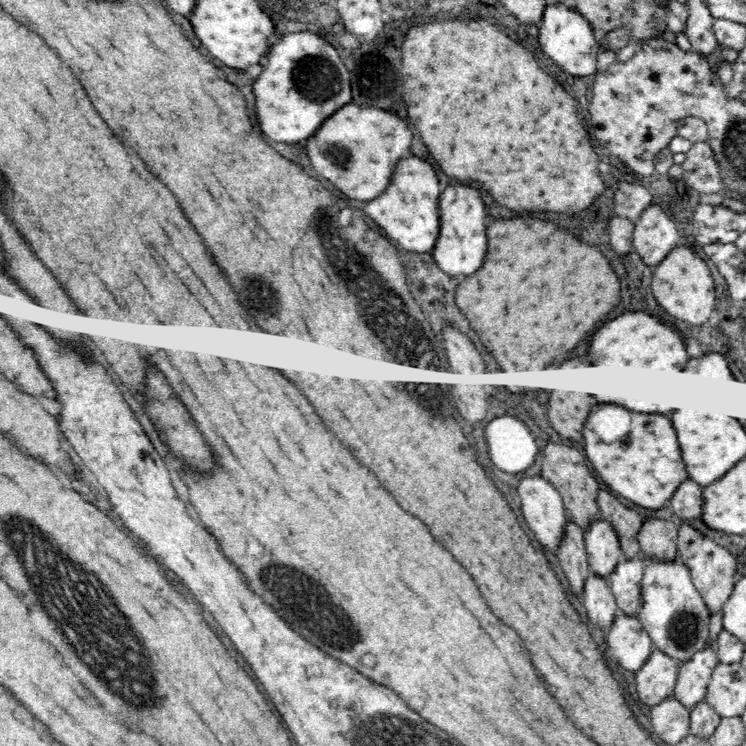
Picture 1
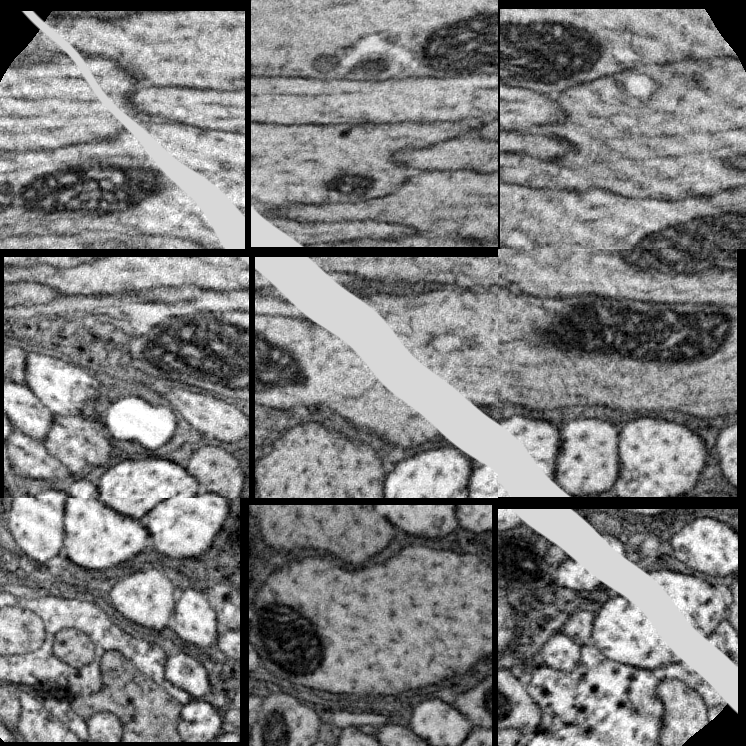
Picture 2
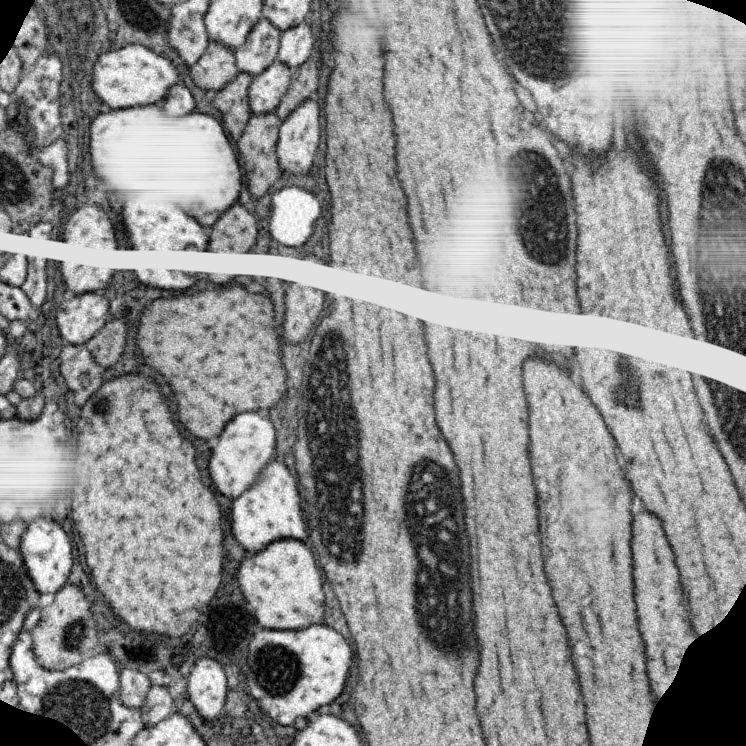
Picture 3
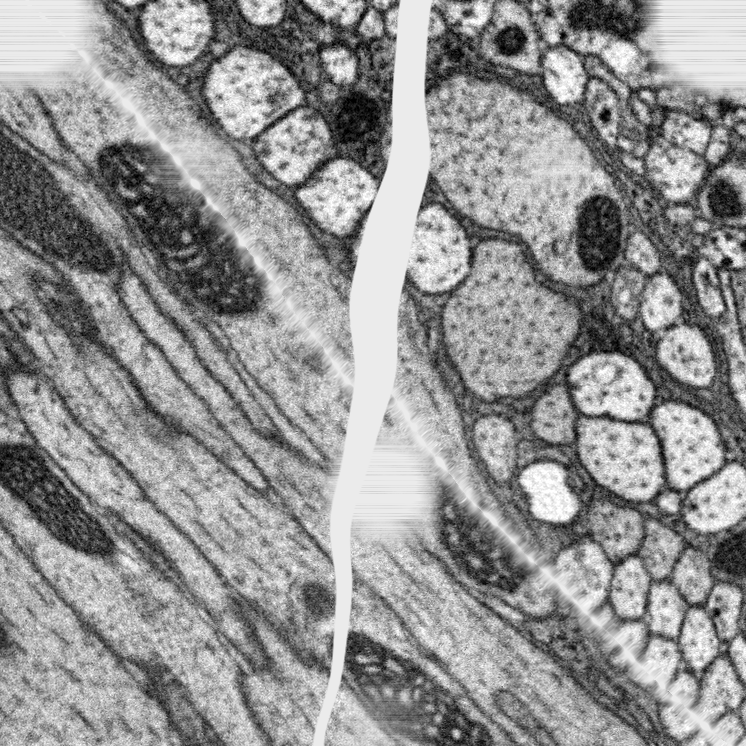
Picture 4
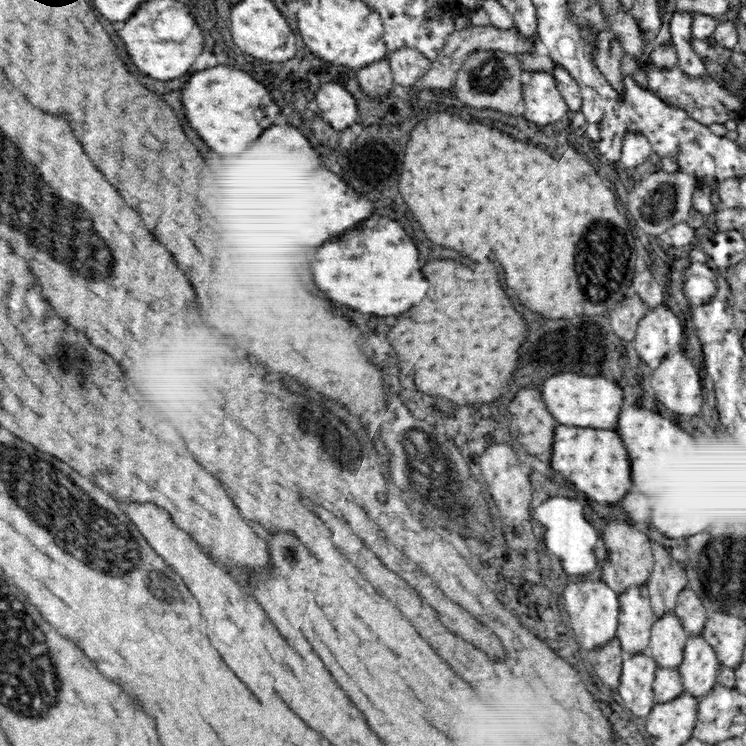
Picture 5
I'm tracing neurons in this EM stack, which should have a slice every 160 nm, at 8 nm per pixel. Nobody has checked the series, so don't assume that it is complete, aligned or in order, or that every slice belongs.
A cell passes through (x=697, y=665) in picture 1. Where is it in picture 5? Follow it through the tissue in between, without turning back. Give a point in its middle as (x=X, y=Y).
(x=725, y=713)

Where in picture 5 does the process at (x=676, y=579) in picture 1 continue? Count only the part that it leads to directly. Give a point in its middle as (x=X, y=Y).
(x=698, y=672)

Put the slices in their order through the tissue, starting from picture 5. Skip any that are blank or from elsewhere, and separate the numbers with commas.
5, 2, 4, 3, 1

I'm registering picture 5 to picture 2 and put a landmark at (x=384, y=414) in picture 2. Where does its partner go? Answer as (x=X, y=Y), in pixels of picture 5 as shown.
(x=369, y=355)

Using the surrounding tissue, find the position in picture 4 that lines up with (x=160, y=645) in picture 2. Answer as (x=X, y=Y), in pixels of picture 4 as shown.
(x=703, y=327)

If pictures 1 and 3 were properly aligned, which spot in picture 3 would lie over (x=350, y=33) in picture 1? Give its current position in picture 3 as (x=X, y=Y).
(x=219, y=688)

